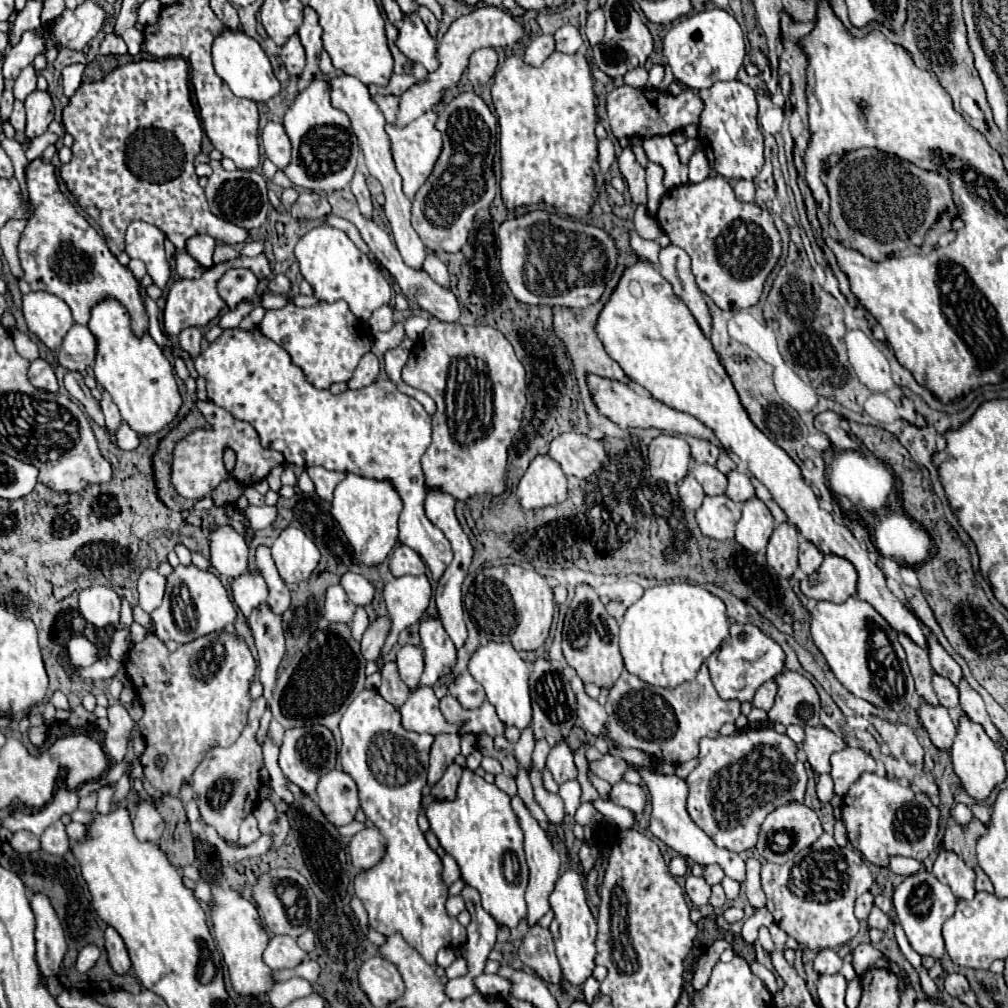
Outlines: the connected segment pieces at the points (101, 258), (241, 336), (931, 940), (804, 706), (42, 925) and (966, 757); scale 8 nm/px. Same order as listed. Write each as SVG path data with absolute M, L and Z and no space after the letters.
M37 158L29 162L25 172L29 198L35 204L35 214L29 218L21 234L19 260L31 290L49 292L65 300L77 324L89 322L91 308L95 304L105 298L115 298L127 308L133 334L137 338L145 336L149 330L149 318L145 302L141 298L141 282L127 266L119 264L119 260L111 254L97 230L75 210L71 200L59 190L53 164L43 164L41 158Z
M229 328L217 340L209 344L205 352L201 352L195 360L191 358L195 370L207 384L207 398L219 408L233 414L237 420L249 422L265 448L277 450L285 456L285 462L291 466L307 468L307 466L323 466L327 470L337 472L353 472L367 478L387 478L399 492L403 500L403 510L399 516L399 542L413 548L427 564L431 578L437 582L447 566L451 564L451 542L447 542L445 534L425 516L425 474L421 468L421 456L425 448L431 444L431 416L427 410L411 396L405 396L397 390L391 380L373 382L367 388L345 390L341 394L331 394L329 390L315 388L307 382L305 372L293 364L287 350L267 336L263 336L257 328L241 330Z
M919 870L917 874L907 876L897 886L897 890L893 894L893 904L895 904L897 918L899 918L905 934L907 934L907 940L909 940L911 948L919 956L931 956L931 958L939 960L945 952L941 926L955 912L955 904L957 904L957 898L953 896L951 888L947 884L941 884L931 872Z
M789 670L779 674L775 682L779 686L779 692L775 698L775 706L769 710L769 720L781 722L785 726L817 726L821 706L815 686L805 676Z
M31 894L31 908L37 920L37 930L35 930L35 942L37 942L37 964L39 970L45 978L55 976L59 972L59 966L63 962L67 944L65 944L65 934L61 928L61 922L57 920L57 914L53 906L49 904L43 894Z
M961 712L959 720L957 720L957 738L951 748L951 760L953 760L953 768L955 768L955 774L957 774L963 790L975 802L985 802L989 798L989 794L995 790L995 786L999 786L1007 778L1001 750L993 744L993 740L985 734L985 730L979 724L975 724L967 718L965 712Z

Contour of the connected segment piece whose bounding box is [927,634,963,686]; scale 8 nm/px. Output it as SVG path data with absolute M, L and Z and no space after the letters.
M929 634L927 640L929 640L929 652L927 654L931 658L931 666L933 666L935 674L951 680L953 686L959 686L959 682L963 678L963 672L961 672L959 664L943 650L943 646L937 642L937 638L933 634Z

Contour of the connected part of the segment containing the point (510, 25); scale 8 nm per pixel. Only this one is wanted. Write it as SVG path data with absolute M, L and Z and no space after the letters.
M479 6L479 8L471 10L465 16L459 16L449 26L449 30L439 38L439 48L437 48L439 66L437 66L437 70L427 72L427 76L421 82L413 84L411 88L407 88L401 94L399 114L397 114L393 124L397 128L403 128L403 126L411 124L415 118L419 118L425 112L433 110L439 102L443 102L445 92L459 82L463 70L469 64L469 56L475 50L479 50L479 48L509 48L509 46L517 44L523 36L525 36L525 30L523 30L521 22L517 22L509 12L505 12L505 10L497 8L497 6Z

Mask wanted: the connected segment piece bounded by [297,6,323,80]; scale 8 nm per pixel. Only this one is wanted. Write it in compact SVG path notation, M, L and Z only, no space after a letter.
M305 6L305 20L299 28L299 38L301 38L301 44L305 48L305 54L307 54L307 66L303 70L303 80L313 80L315 76L315 70L319 70L319 54L323 50L323 42L321 42L321 26L319 26L319 16L313 8Z

